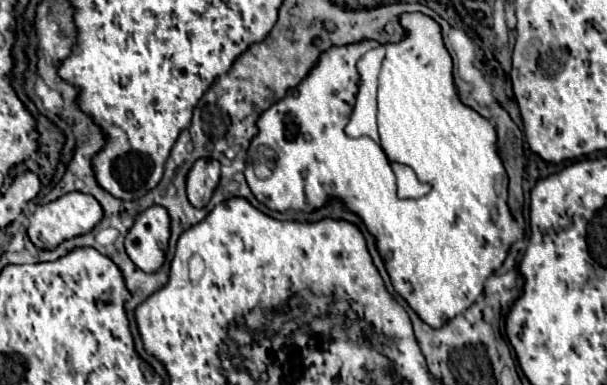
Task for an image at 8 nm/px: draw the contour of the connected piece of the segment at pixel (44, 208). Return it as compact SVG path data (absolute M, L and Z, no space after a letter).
M69 192L57 200L38 205L29 220L29 238L41 250L55 250L61 242L83 236L93 230L93 226L103 218L101 204L83 192Z

